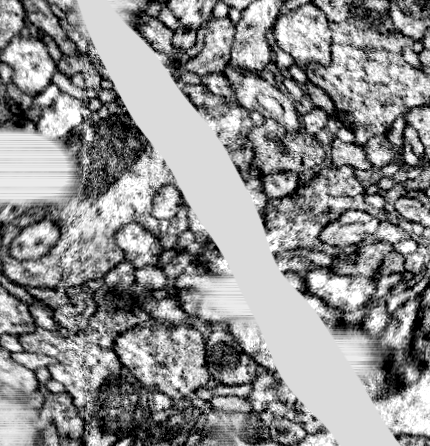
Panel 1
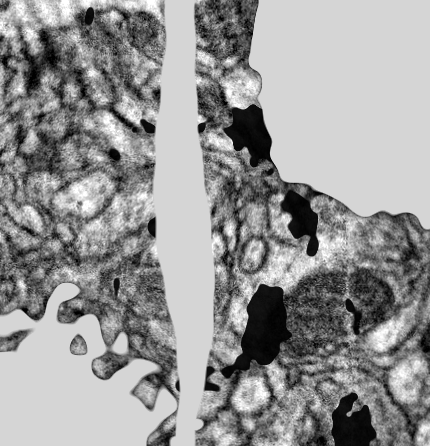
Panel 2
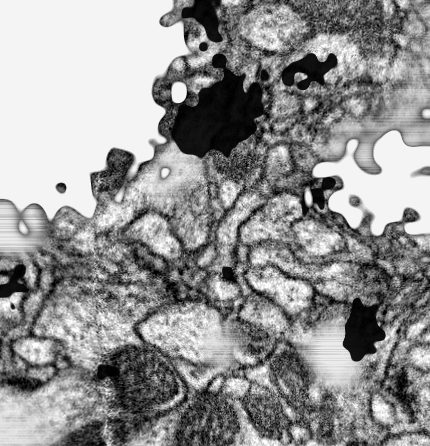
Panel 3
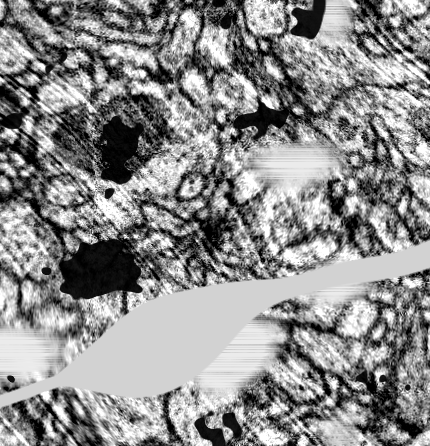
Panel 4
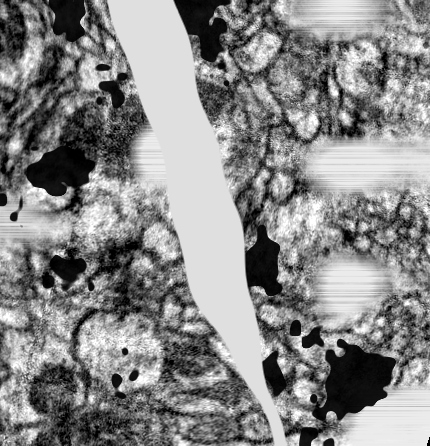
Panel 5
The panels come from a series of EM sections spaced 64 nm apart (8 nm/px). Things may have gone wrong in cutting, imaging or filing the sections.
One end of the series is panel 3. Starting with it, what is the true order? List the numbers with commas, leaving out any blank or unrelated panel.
3, 2, 1, 4, 5

